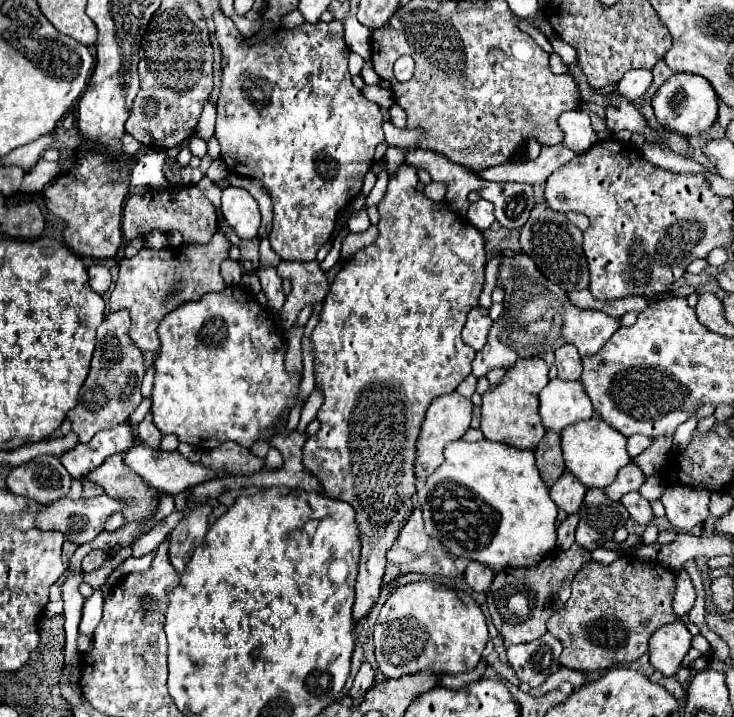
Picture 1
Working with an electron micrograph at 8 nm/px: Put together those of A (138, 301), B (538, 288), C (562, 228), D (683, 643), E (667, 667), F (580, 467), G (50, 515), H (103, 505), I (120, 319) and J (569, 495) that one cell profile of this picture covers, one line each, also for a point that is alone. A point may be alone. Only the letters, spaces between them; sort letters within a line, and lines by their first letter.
A
B
C
D E
F
G H
I
J

